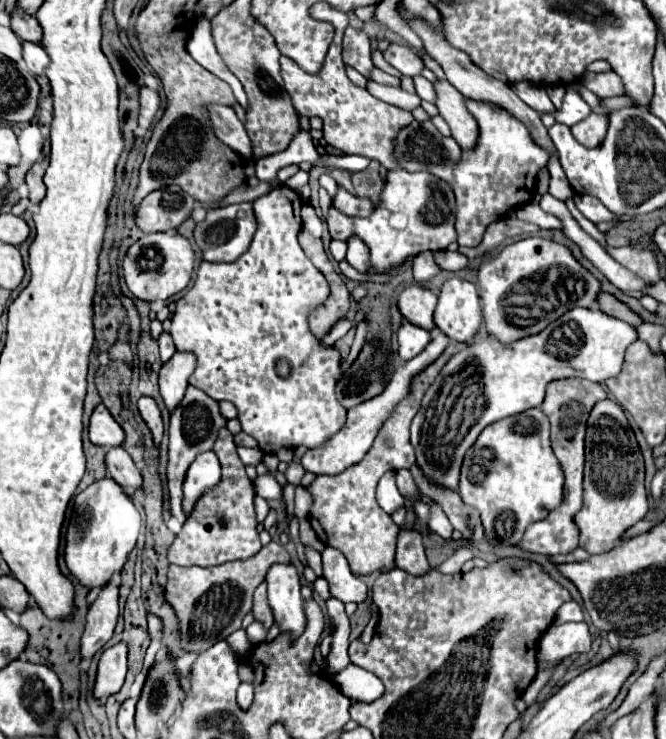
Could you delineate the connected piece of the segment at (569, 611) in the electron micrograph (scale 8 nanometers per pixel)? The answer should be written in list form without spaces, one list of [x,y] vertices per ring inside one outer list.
[[[570,600],[566,602],[558,612],[556,612],[556,618],[554,618],[554,624],[564,624],[564,622],[582,622],[584,616],[582,616],[582,610],[580,606]]]

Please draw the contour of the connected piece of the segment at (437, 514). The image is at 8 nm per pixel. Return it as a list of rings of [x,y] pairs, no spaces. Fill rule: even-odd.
[[[430,502],[430,516],[428,516],[428,526],[432,532],[436,532],[438,536],[442,536],[444,540],[450,540],[452,536],[452,526],[446,518],[446,514],[442,512],[442,508],[434,502]]]

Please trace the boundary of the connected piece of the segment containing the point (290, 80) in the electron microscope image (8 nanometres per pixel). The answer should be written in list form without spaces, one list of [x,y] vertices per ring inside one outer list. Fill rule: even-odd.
[[[319,2],[311,7],[310,15],[316,20],[331,22],[336,29],[336,34],[326,54],[322,72],[318,74],[306,74],[298,64],[294,64],[294,60],[286,56],[280,58],[280,72],[282,72],[284,88],[290,94],[290,100],[296,112],[302,116],[322,118],[324,140],[336,150],[340,150],[342,154],[358,154],[375,159],[387,170],[397,168],[397,159],[393,155],[394,142],[398,138],[398,132],[410,126],[410,122],[414,120],[412,114],[374,98],[368,90],[354,86],[350,78],[346,76],[346,66],[342,62],[342,36],[348,26],[347,14],[330,8],[324,2]]]

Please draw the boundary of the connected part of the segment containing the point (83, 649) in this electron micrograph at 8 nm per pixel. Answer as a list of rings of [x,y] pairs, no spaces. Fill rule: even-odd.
[[[108,584],[88,610],[88,622],[80,638],[80,658],[92,658],[110,638],[118,620],[118,586]]]

